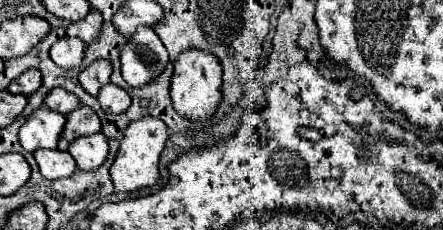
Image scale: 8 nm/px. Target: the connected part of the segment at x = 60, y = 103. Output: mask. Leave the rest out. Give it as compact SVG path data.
M54 88L44 102L46 102L46 106L50 110L56 110L56 112L60 112L64 116L68 112L72 112L72 108L78 108L80 106L80 100L76 96L72 96L70 92L66 92L64 88Z

